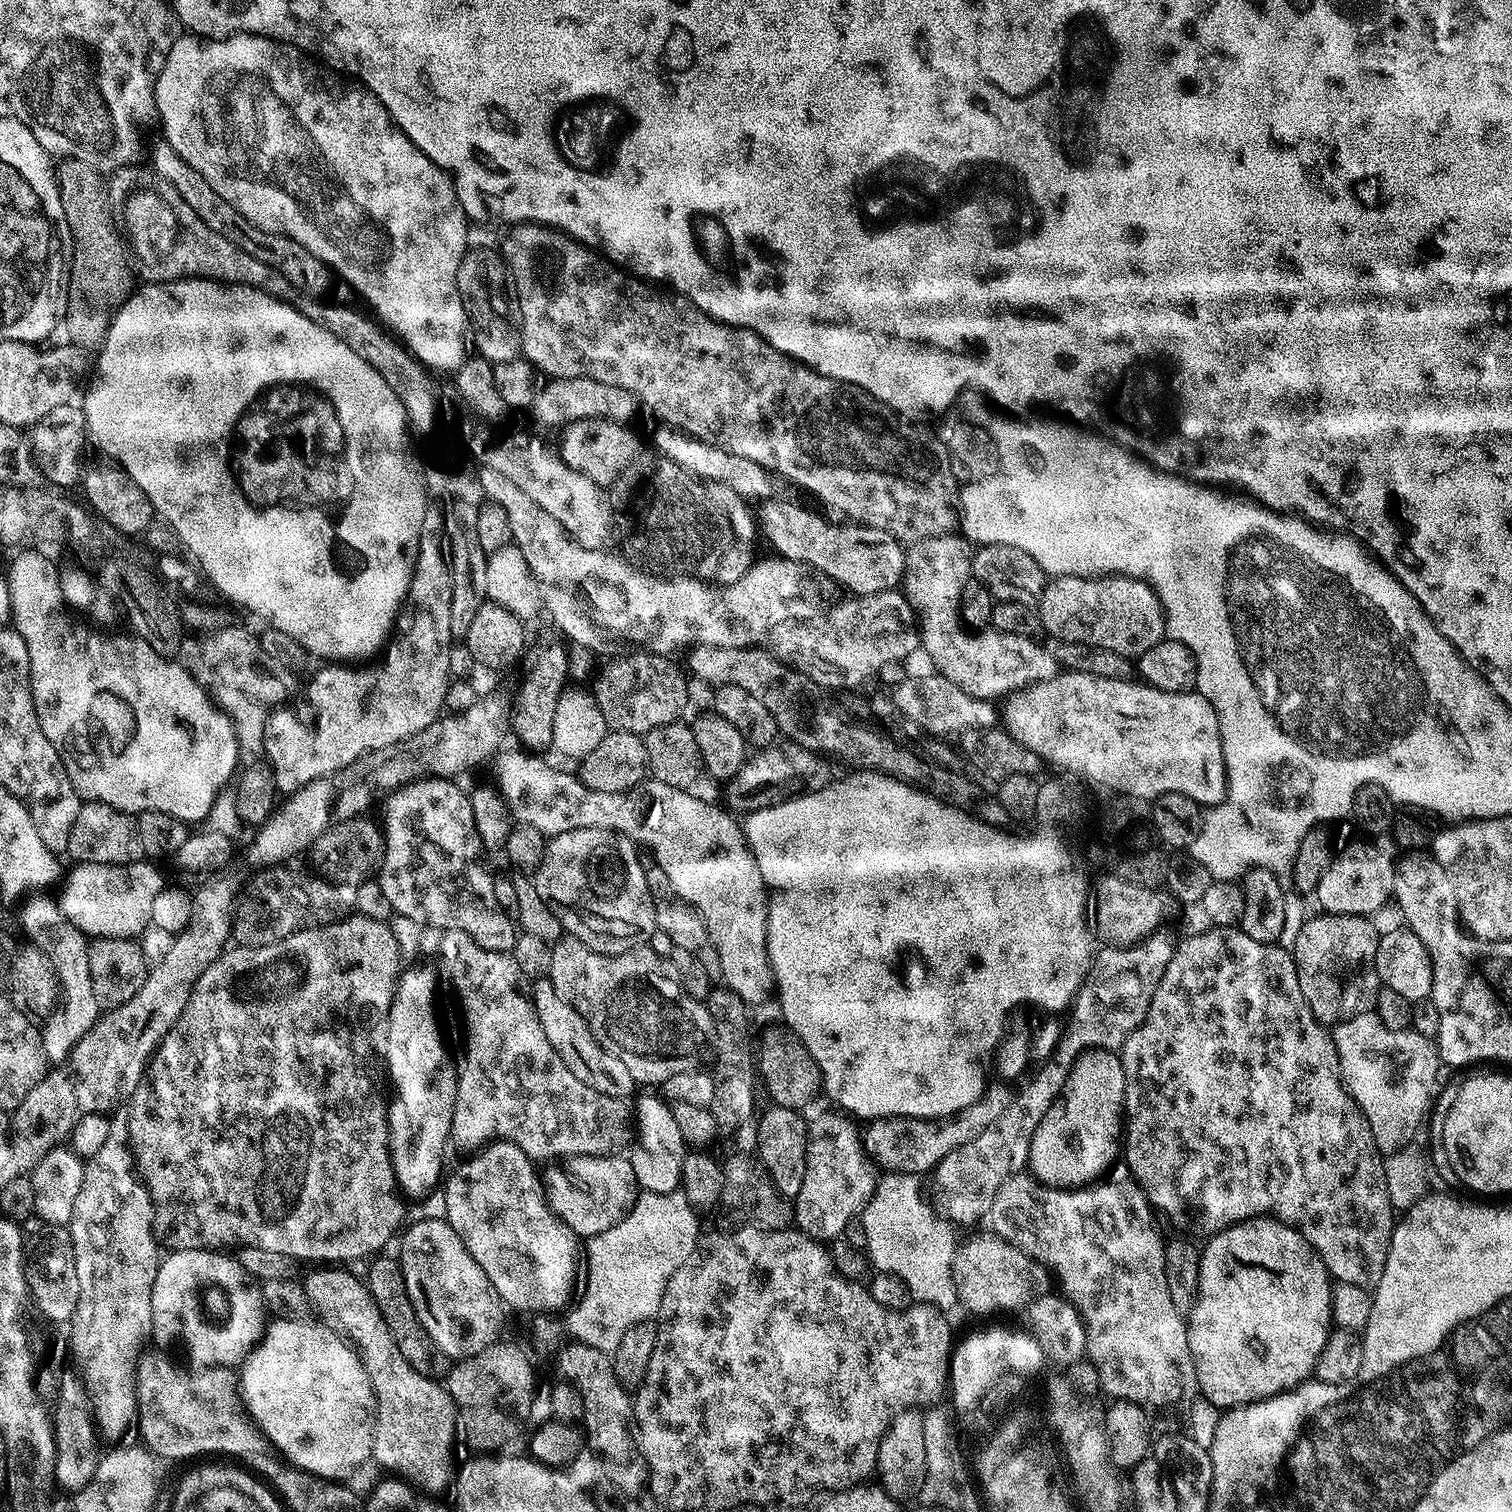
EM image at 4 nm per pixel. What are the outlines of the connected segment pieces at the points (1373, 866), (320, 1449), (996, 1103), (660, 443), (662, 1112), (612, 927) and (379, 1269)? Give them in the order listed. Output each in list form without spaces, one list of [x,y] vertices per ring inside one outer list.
[[[1352,844],[1333,855],[1330,866],[1318,882],[1314,899],[1325,913],[1333,916],[1371,917],[1384,903],[1393,899],[1396,865],[1380,848],[1372,844]]]
[[[305,1318],[303,1320],[273,1319],[265,1327],[260,1343],[248,1353],[247,1358],[239,1365],[238,1391],[246,1401],[246,1408],[250,1413],[251,1419],[262,1429],[267,1443],[271,1447],[273,1444],[277,1448],[275,1451],[294,1468],[301,1468],[304,1472],[309,1472],[311,1476],[320,1476],[323,1480],[344,1482],[347,1481],[346,1478],[351,1474],[352,1468],[358,1467],[364,1459],[369,1459],[372,1456],[372,1433],[376,1426],[376,1395],[372,1389],[372,1383],[366,1374],[364,1363],[356,1355],[355,1348],[339,1332],[329,1328],[323,1322],[317,1322],[312,1318]]]
[[[989,1087],[973,1104],[941,1120],[916,1120],[912,1116],[873,1119],[862,1134],[864,1151],[889,1173],[931,1173],[946,1154],[958,1150],[958,1146],[966,1146],[966,1142],[978,1138],[982,1130],[996,1124],[1010,1106],[1013,1095],[1013,1089]]]
[[[671,426],[660,427],[662,428],[653,434],[652,440],[656,443],[657,450],[661,452],[659,455],[663,459],[672,460],[701,481],[713,480],[716,484],[724,484],[720,486],[729,492],[736,492],[749,501],[763,502],[773,495],[772,480],[762,465],[750,462],[746,458],[732,456],[726,450],[706,444],[703,440],[695,440]]]
[[[659,1095],[639,1096],[635,1097],[637,1100],[634,1103],[634,1132],[638,1140],[640,1136],[640,1149],[630,1156],[636,1182],[645,1192],[671,1194],[680,1188],[680,1171],[686,1143],[674,1120],[671,1107]]]
[[[601,828],[570,830],[566,834],[553,836],[547,841],[544,856],[541,858],[540,865],[537,866],[534,871],[534,883],[538,890],[538,894],[542,894],[546,906],[550,906],[550,910],[554,910],[558,922],[562,922],[565,933],[572,936],[574,939],[583,942],[587,948],[593,948],[596,952],[601,952],[607,956],[617,956],[623,952],[628,952],[631,948],[647,945],[651,938],[651,934],[653,934],[657,928],[654,902],[652,901],[652,895],[650,894],[650,886],[646,882],[646,868],[645,865],[640,865],[640,860],[636,857],[636,851],[638,851],[637,845],[620,832],[611,832],[610,830],[602,830]]]
[[[380,1254],[373,1259],[377,1260],[368,1268],[366,1283],[374,1302],[378,1302],[378,1308],[382,1310],[382,1316],[386,1318],[386,1324],[390,1326],[392,1336],[396,1339],[396,1345],[402,1350],[404,1357],[412,1363],[412,1367],[417,1368],[423,1376],[447,1377],[450,1371],[449,1357],[445,1356],[432,1343],[428,1333],[424,1330],[424,1325],[416,1317],[412,1299],[406,1290],[406,1282],[400,1269],[399,1259],[395,1255],[384,1255],[388,1254]]]

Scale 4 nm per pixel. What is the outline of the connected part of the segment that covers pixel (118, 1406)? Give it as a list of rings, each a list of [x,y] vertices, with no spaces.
[[[113,1119],[109,1126],[109,1134],[106,1137],[106,1142],[102,1143],[98,1152],[87,1157],[84,1165],[84,1177],[82,1178],[82,1190],[78,1190],[78,1202],[74,1204],[74,1214],[72,1215],[72,1223],[68,1226],[72,1238],[72,1259],[75,1269],[78,1273],[78,1300],[75,1304],[75,1312],[70,1321],[70,1346],[76,1358],[77,1364],[82,1372],[81,1381],[86,1385],[86,1392],[90,1399],[90,1410],[97,1426],[97,1429],[104,1431],[105,1436],[110,1440],[118,1439],[130,1426],[135,1423],[138,1416],[139,1404],[136,1396],[136,1362],[143,1351],[143,1346],[148,1334],[153,1333],[153,1286],[154,1279],[157,1278],[158,1270],[162,1254],[159,1243],[155,1237],[153,1230],[153,1206],[152,1199],[148,1193],[148,1188],[144,1181],[140,1179],[134,1157],[132,1155],[132,1145],[128,1139],[128,1122],[127,1119]]]

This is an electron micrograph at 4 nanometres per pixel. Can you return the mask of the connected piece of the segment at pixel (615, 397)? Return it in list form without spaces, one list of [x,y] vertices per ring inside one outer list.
[[[562,378],[561,380],[549,379],[548,385],[537,391],[532,400],[530,413],[544,428],[563,429],[565,426],[579,420],[619,420],[631,421],[631,416],[638,409],[638,401],[626,390],[618,386],[606,386],[606,382],[598,382],[594,378]]]

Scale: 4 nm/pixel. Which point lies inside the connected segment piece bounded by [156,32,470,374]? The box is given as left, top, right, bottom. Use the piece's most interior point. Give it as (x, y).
(295, 147)

